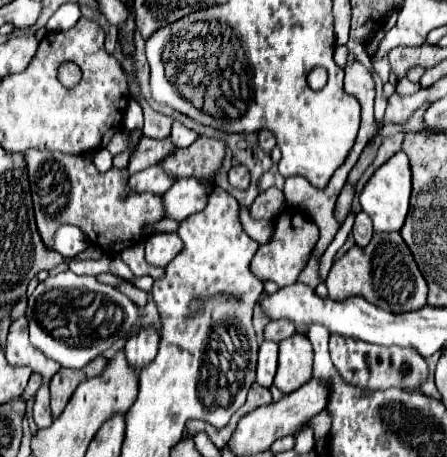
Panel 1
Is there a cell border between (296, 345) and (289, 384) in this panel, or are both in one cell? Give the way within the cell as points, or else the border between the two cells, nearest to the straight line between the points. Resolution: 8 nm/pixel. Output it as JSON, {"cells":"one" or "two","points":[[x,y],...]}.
{"cells":"one","points":[[296,365]]}

